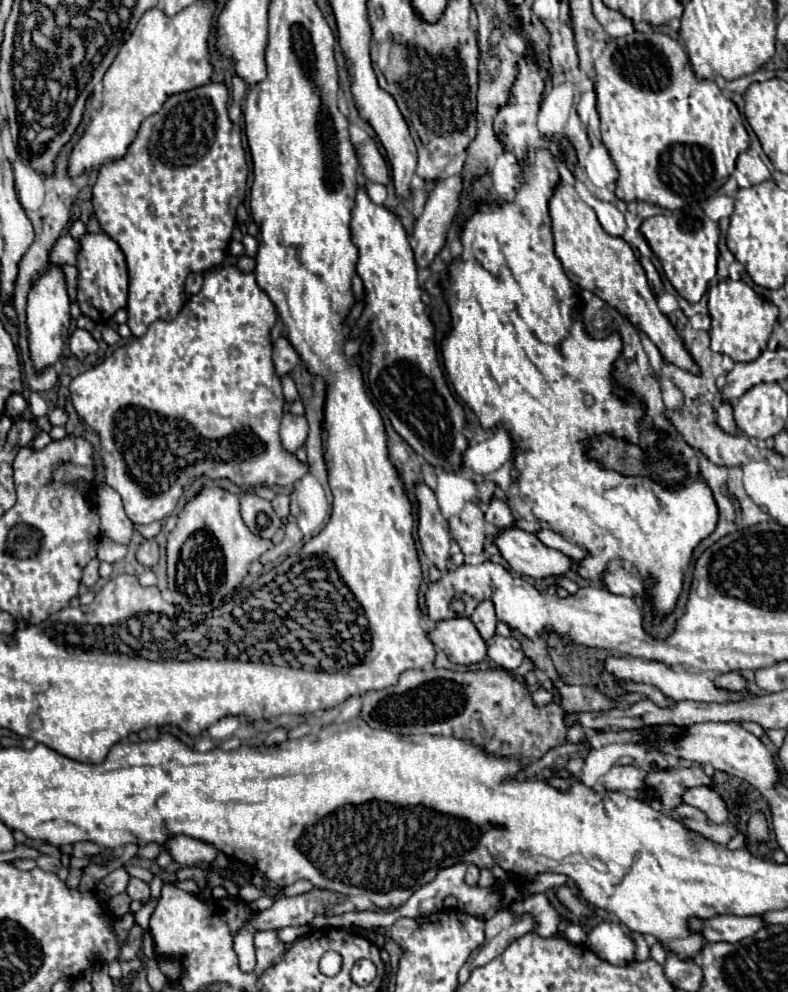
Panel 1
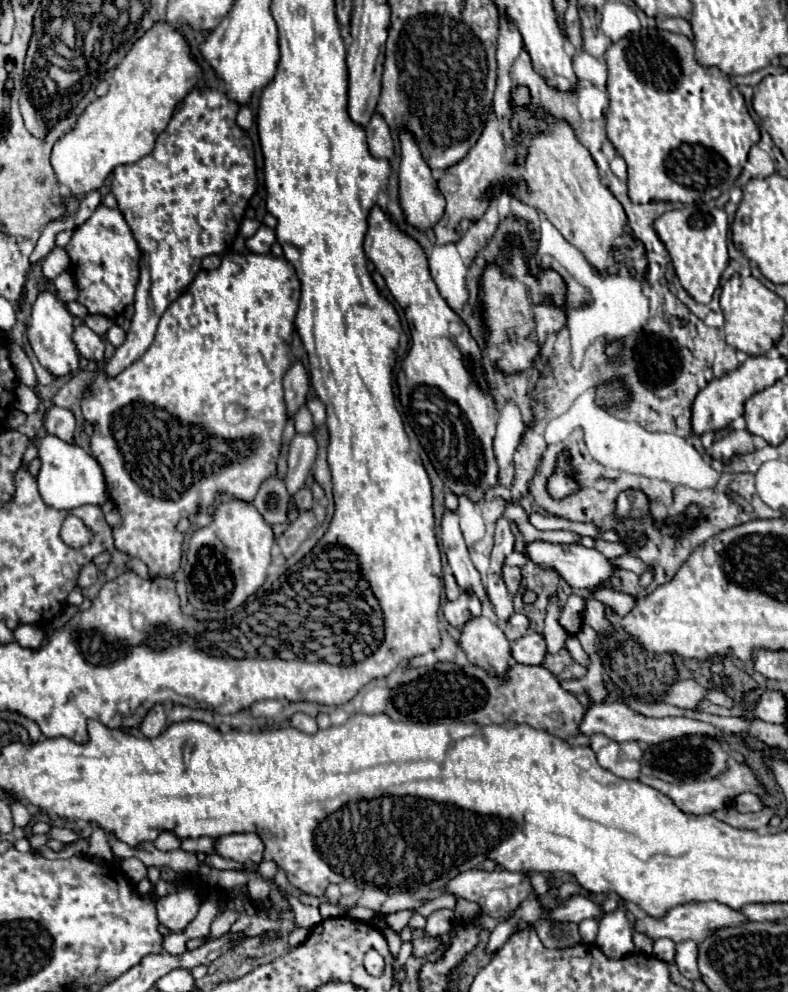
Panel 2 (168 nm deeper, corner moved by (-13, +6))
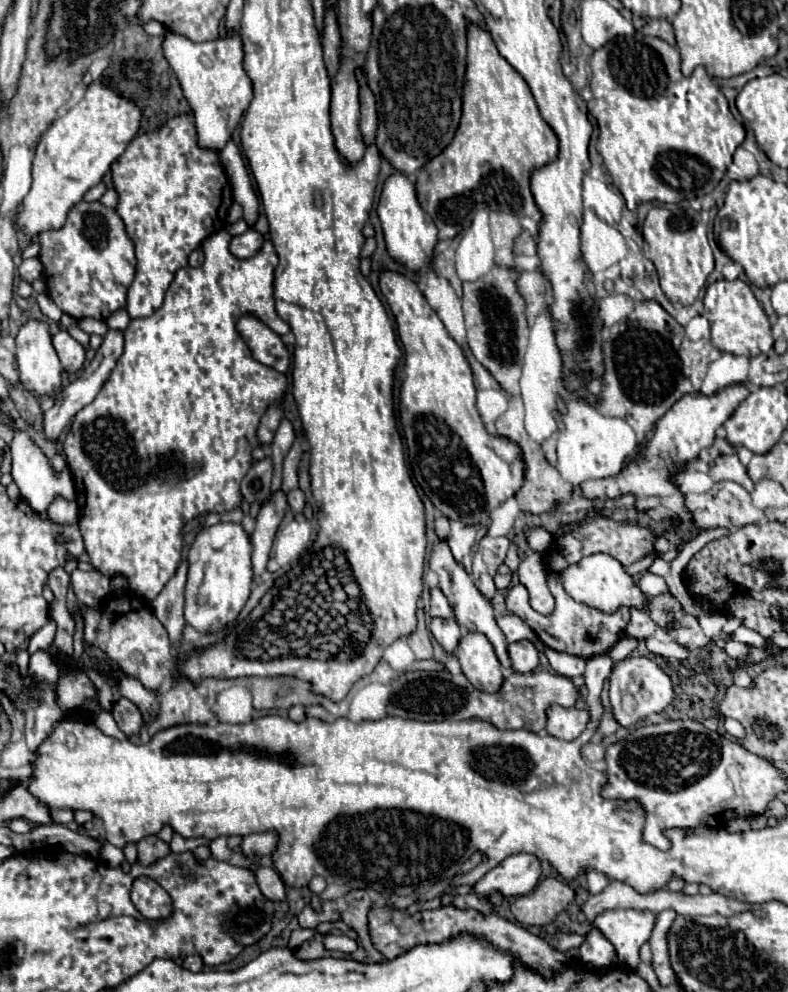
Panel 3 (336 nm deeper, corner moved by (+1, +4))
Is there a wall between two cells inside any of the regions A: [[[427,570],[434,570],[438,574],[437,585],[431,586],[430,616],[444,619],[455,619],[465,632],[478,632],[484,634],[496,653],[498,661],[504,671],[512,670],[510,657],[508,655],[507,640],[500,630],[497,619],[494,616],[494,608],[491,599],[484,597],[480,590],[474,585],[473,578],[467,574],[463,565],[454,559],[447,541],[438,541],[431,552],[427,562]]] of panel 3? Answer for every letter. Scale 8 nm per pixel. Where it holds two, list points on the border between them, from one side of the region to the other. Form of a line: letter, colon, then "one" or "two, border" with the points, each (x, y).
A: two, border (437, 584), (449, 603), (454, 617)

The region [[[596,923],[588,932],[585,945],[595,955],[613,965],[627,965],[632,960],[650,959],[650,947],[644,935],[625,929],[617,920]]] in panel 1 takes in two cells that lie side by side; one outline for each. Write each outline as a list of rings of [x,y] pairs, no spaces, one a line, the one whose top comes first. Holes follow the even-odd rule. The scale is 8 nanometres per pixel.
[[[617,920],[596,923],[588,932],[585,945],[595,955],[613,965],[623,966],[632,962],[635,956],[635,943],[627,936],[627,931]]]
[[[626,929],[626,931],[627,936],[629,936],[629,938],[633,940],[633,943],[635,943],[634,960],[644,961],[650,959],[650,947],[647,942],[645,942],[645,938],[643,937],[644,935],[632,932],[628,929]]]

